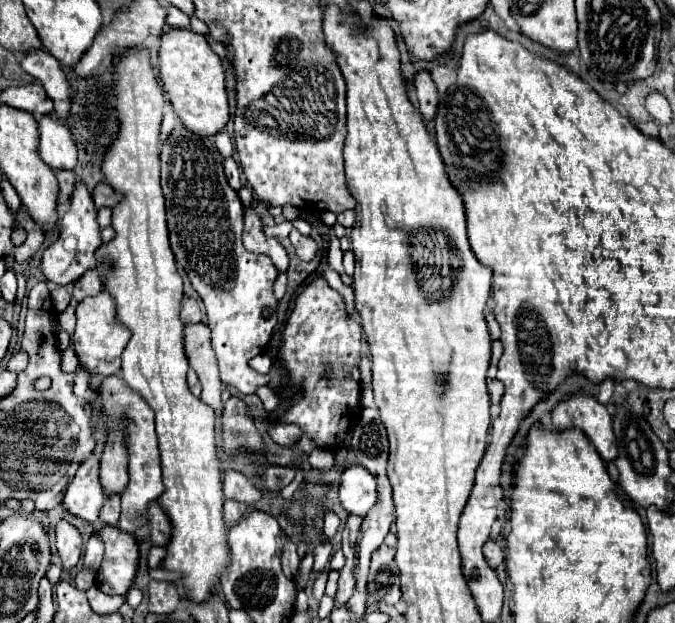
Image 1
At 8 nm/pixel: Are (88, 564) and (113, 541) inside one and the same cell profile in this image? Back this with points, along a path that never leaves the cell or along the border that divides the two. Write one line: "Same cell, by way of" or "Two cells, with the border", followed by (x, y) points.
Two cells, with the border (94, 533), (99, 537), (99, 540), (101, 540), (102, 545), (104, 546), (102, 564), (99, 568), (97, 576)

